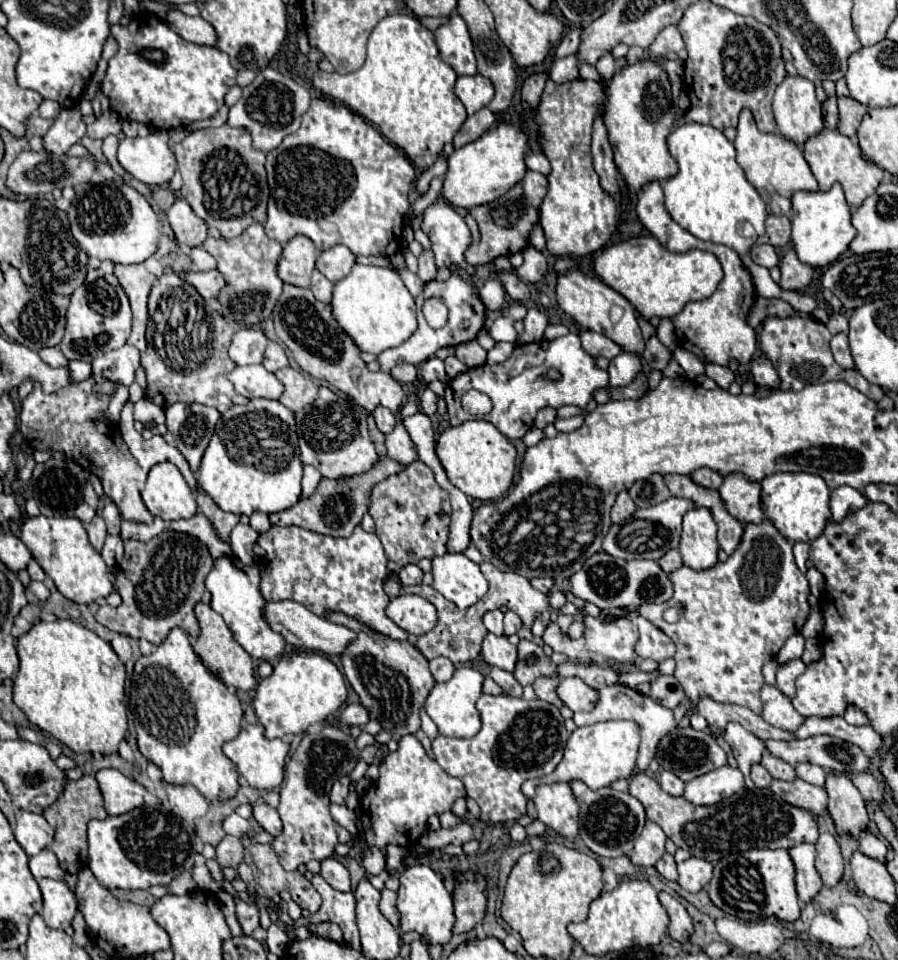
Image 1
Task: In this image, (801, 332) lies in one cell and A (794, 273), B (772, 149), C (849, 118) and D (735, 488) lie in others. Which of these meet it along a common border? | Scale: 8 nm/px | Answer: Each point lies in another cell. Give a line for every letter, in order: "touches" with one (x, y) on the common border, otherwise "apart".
A: apart
B: apart
C: apart
D: apart

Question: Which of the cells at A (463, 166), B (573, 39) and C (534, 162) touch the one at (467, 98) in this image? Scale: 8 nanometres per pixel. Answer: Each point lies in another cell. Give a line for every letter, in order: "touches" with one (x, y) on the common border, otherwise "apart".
A: apart
B: apart
C: apart

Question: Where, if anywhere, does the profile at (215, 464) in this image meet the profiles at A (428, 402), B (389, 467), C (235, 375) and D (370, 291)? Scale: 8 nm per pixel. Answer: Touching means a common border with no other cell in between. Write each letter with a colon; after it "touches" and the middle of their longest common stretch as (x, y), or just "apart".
A: apart
B: touches (284, 509)
C: touches (263, 398)
D: apart

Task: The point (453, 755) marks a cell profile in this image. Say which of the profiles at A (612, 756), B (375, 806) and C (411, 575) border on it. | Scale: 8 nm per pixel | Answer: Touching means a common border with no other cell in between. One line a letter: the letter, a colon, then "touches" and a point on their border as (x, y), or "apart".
A: touches (541, 777)
B: touches (451, 775)
C: apart

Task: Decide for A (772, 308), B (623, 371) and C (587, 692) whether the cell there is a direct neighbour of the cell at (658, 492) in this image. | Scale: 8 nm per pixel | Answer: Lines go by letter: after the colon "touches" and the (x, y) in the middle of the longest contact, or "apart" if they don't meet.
A: apart
B: apart
C: apart

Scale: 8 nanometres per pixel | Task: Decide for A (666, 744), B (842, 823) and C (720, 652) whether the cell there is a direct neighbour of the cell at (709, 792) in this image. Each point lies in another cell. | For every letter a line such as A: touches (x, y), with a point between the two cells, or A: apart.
A: touches (706, 772)
B: apart
C: apart

